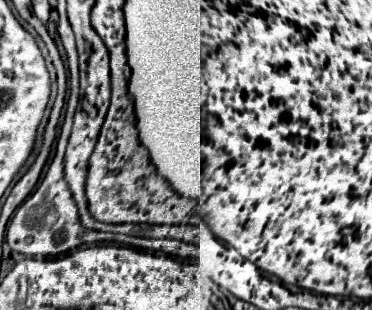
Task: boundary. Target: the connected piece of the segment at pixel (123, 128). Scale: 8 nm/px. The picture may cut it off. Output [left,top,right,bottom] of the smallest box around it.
[86,86,198,224]

